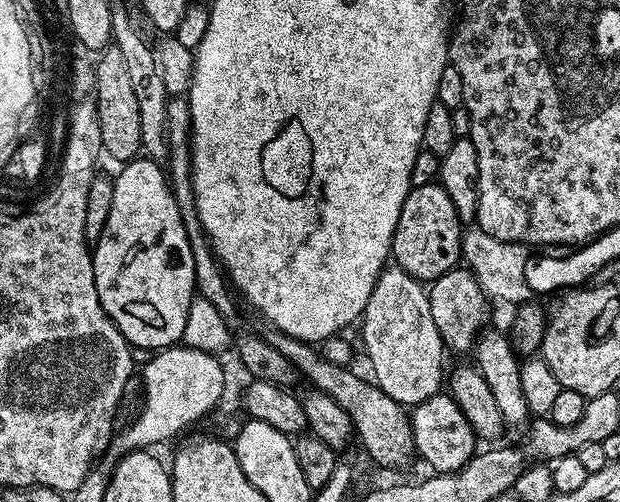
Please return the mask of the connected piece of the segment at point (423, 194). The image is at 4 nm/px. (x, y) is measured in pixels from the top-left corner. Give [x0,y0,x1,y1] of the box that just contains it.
[391,182,463,281]

